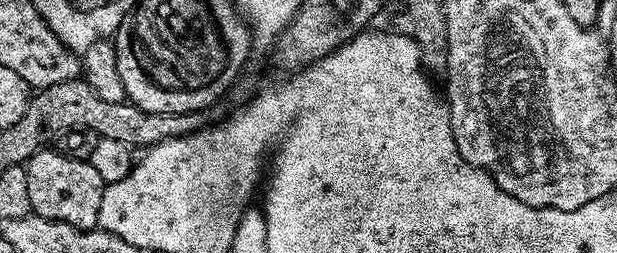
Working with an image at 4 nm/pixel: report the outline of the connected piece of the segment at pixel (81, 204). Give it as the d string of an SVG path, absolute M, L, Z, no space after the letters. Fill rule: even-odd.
M45 148L28 159L26 169L33 215L44 217L48 221L72 225L77 230L97 229L102 208L102 192L106 183L102 180L102 176L98 176L98 171L92 167L91 161L83 162L77 158L67 158L59 149Z

